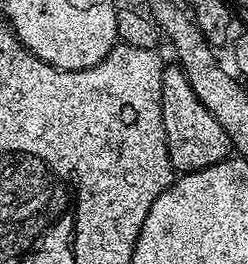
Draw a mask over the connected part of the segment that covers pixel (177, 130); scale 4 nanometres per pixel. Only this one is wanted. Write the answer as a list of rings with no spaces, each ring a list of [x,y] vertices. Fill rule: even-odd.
[[[165,65],[162,72],[162,124],[166,128],[166,144],[170,152],[173,171],[187,172],[210,168],[223,162],[230,154],[230,143],[222,124],[194,96],[194,88],[186,80],[179,65]]]

